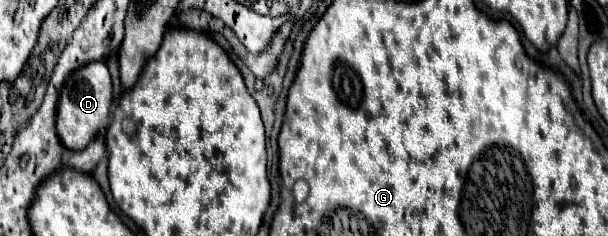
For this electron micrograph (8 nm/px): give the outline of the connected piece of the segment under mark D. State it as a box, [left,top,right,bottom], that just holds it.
[57,61,113,151]

